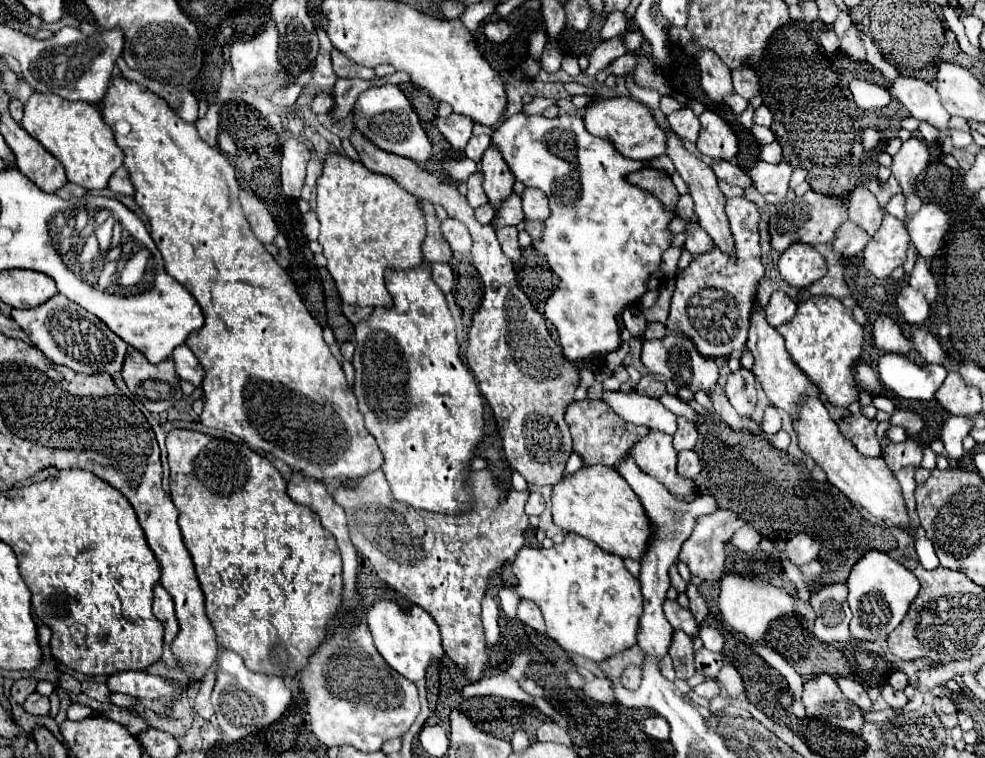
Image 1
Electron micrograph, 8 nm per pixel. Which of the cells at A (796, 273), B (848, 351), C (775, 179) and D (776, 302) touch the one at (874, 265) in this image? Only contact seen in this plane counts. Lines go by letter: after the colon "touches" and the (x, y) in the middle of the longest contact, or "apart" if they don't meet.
A: apart
B: apart
C: apart
D: apart

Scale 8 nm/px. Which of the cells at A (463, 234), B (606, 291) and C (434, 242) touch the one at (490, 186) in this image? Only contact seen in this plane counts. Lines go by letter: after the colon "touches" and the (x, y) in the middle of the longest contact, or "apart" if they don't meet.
A: apart
B: touches (504, 161)
C: apart

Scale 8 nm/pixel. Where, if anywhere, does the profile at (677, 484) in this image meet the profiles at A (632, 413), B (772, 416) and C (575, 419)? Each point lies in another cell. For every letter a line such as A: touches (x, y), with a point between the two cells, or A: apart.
A: touches (660, 431)
B: apart
C: touches (637, 441)

